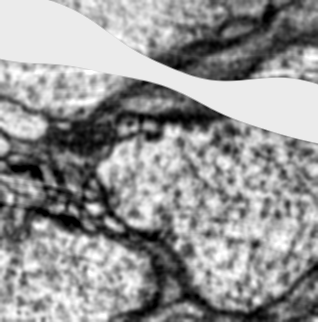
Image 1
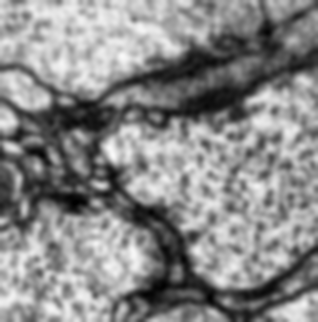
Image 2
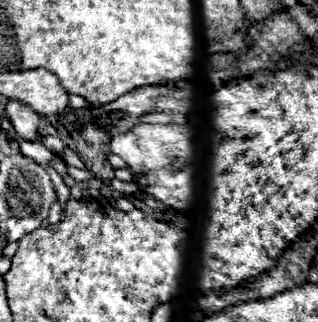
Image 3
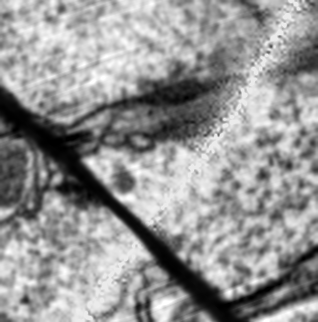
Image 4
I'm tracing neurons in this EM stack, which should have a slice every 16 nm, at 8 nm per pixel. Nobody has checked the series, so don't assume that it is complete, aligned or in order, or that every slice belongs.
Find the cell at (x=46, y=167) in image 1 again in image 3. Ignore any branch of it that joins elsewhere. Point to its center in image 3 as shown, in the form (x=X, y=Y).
(x=72, y=158)

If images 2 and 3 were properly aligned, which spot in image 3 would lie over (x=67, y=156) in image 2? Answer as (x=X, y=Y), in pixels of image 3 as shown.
(x=85, y=157)

